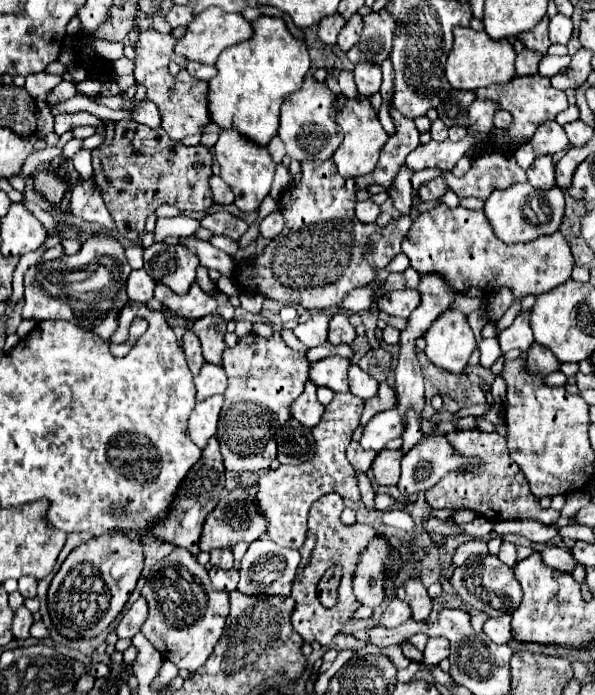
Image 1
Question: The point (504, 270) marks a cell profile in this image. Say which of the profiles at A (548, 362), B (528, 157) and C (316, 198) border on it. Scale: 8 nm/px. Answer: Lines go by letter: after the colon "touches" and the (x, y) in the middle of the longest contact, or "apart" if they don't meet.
A: apart
B: apart
C: touches (405, 236)

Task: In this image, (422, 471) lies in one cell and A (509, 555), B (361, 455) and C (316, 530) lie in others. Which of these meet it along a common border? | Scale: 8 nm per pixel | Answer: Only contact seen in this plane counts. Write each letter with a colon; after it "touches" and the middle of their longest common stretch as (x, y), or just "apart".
A: apart
B: apart
C: apart

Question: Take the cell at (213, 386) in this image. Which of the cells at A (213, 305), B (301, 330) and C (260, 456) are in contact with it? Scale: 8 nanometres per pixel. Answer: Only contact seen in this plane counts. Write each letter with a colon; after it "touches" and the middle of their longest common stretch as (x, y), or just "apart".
A: apart
B: apart
C: touches (226, 379)

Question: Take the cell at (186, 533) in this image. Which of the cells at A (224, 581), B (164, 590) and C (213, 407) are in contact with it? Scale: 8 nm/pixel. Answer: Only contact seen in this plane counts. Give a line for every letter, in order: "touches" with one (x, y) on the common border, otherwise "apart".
A: apart
B: touches (187, 549)
C: touches (207, 442)

